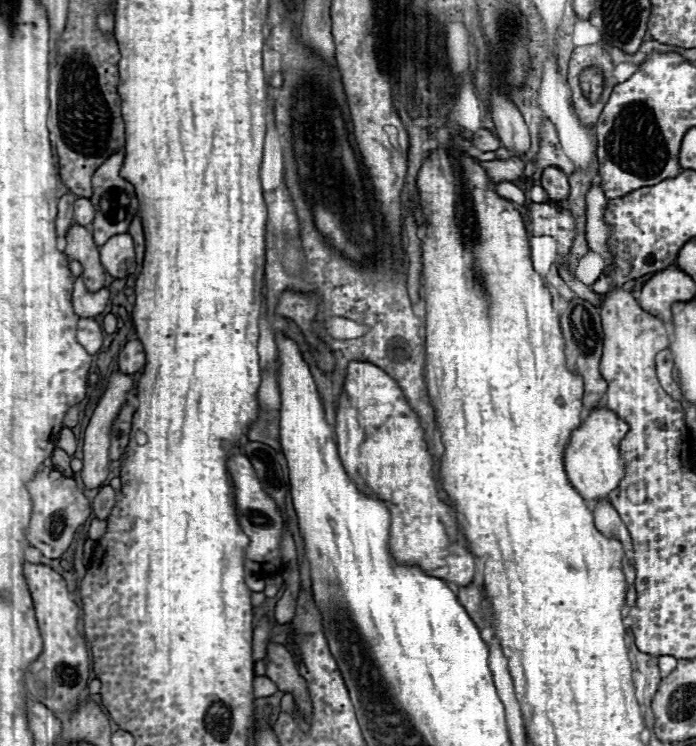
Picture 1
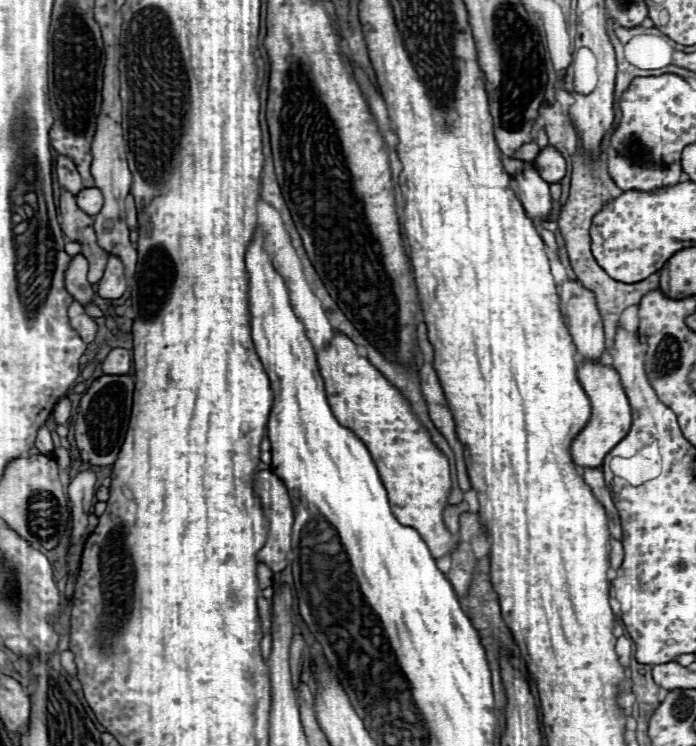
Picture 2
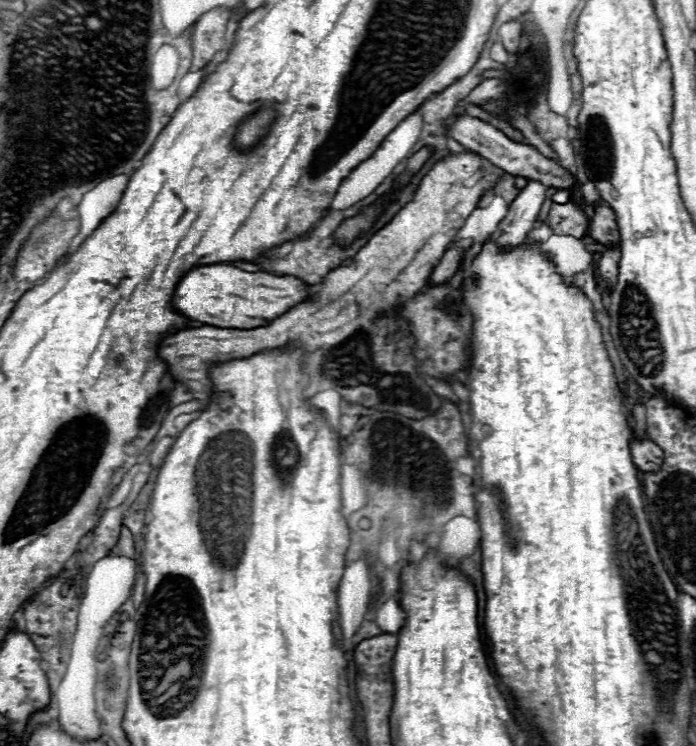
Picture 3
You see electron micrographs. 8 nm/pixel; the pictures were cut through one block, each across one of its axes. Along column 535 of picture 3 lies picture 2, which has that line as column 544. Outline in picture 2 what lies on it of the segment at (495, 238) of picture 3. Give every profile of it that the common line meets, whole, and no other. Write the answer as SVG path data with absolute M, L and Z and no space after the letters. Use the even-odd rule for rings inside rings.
M534 166L522 174L516 174L514 178L518 180L520 200L524 204L526 216L536 218L542 224L548 222L550 212L552 212L552 198L550 198L550 190L548 190L550 184L540 178L540 174L536 172Z

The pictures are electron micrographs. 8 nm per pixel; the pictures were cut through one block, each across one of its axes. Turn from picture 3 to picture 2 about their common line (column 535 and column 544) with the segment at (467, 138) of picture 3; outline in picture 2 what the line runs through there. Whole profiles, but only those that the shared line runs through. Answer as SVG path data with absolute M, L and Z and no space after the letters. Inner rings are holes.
M546 146L544 150L540 150L534 160L534 166L548 184L562 180L566 174L566 160L554 146Z

